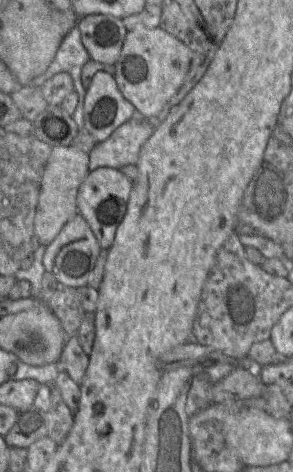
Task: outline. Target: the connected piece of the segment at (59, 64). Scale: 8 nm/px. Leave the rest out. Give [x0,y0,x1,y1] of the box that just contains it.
[32,23,90,129]

